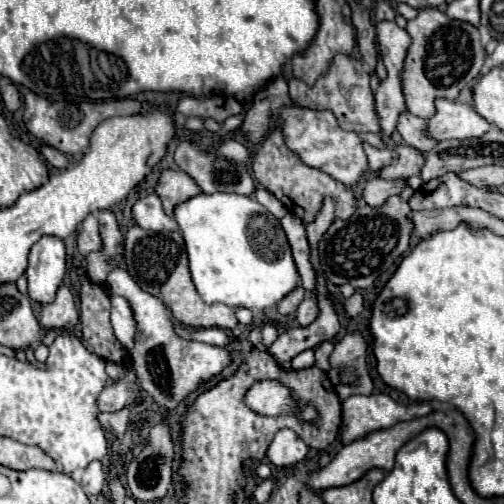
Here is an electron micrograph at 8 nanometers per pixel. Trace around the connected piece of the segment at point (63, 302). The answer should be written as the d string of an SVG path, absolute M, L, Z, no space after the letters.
M60 286L54 302L42 306L40 326L46 330L66 328L72 332L76 324L78 324L78 310L76 310L74 296L68 286Z

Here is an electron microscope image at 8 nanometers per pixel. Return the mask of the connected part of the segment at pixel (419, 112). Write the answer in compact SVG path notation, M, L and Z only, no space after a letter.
M438 8L420 10L418 16L406 24L406 32L412 38L400 74L406 108L420 118L430 118L436 112L436 98L456 100L460 90L482 72L486 52L480 44L480 32L476 26L452 20Z

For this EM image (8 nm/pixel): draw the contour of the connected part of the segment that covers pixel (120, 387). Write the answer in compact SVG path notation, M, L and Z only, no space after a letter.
M128 368L126 378L120 382L112 382L108 384L100 396L98 396L98 408L100 412L118 412L120 408L134 404L134 400L138 398L138 380L132 368Z

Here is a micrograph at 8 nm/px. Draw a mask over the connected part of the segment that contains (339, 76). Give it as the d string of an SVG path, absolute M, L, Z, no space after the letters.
M336 54L330 68L318 76L314 86L306 88L306 108L314 110L332 110L338 124L344 130L352 132L380 132L376 112L374 112L374 96L368 84L368 72L362 62L348 54Z

